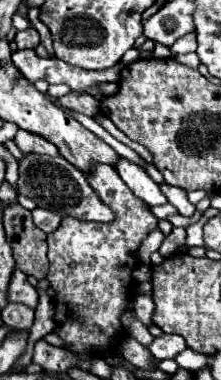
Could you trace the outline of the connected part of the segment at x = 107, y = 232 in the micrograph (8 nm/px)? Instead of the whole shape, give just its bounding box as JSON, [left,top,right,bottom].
[47,164,157,354]

